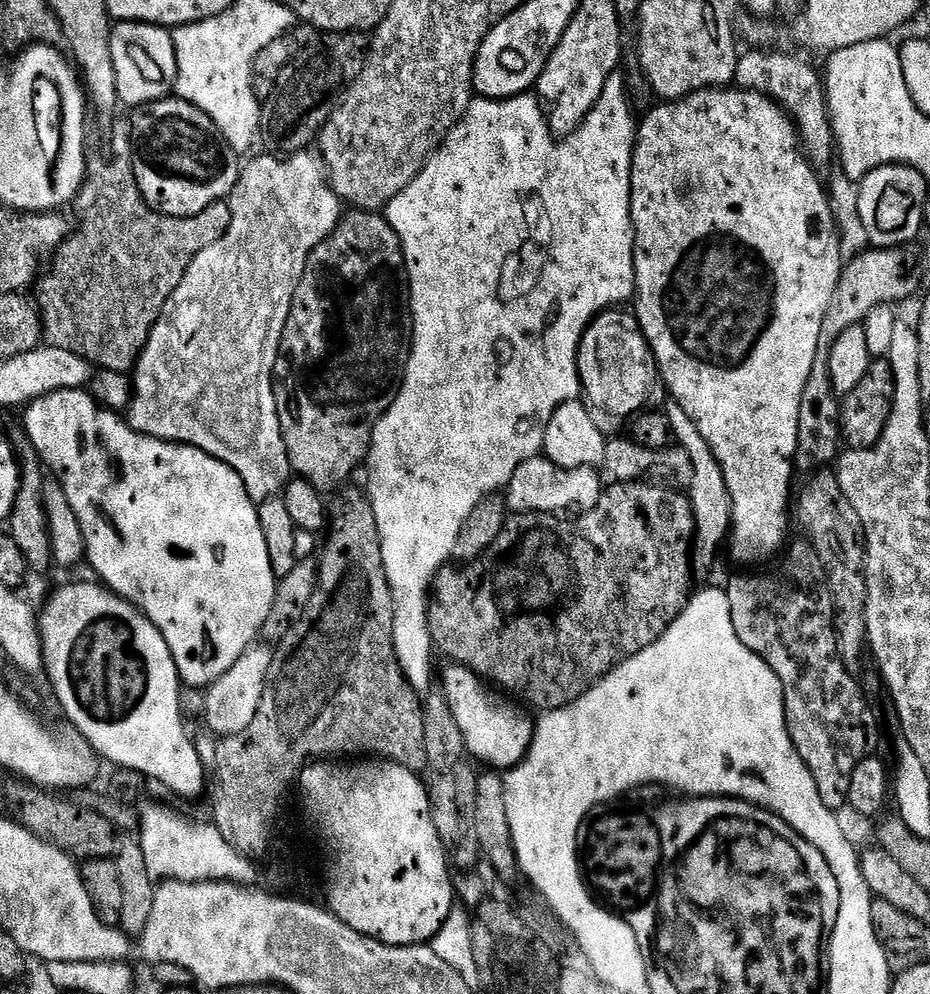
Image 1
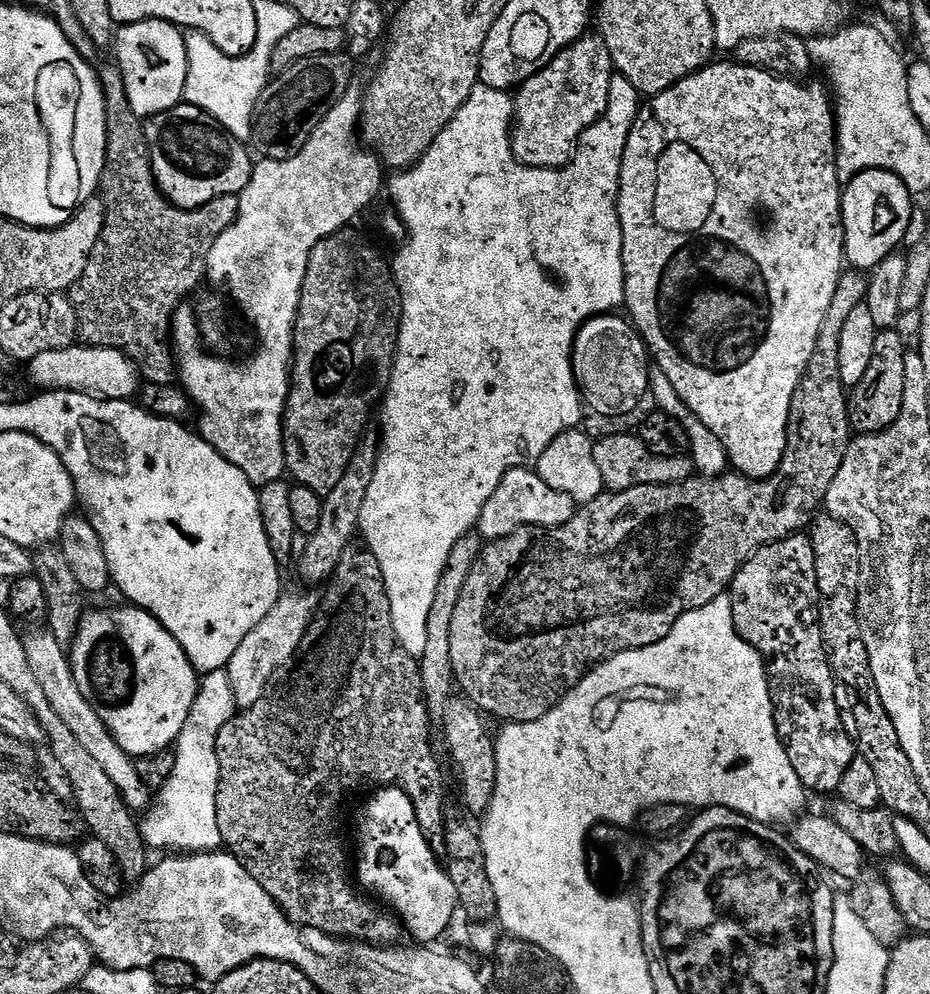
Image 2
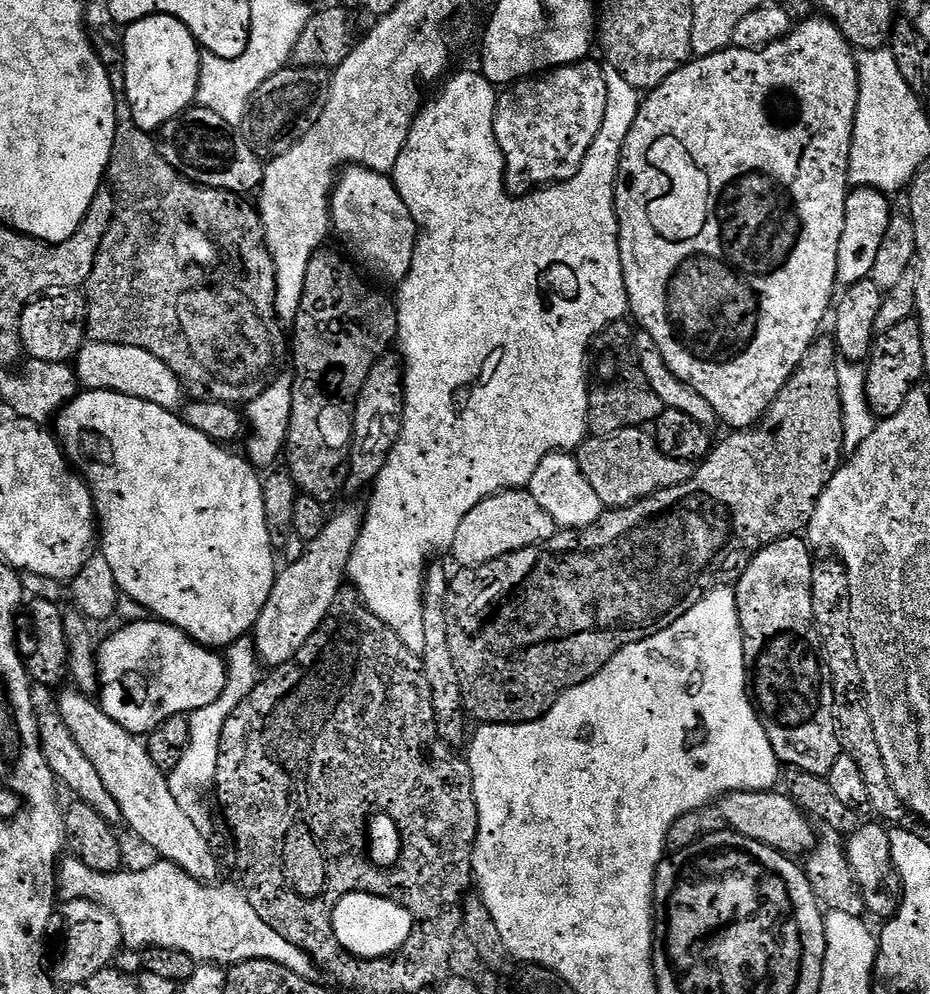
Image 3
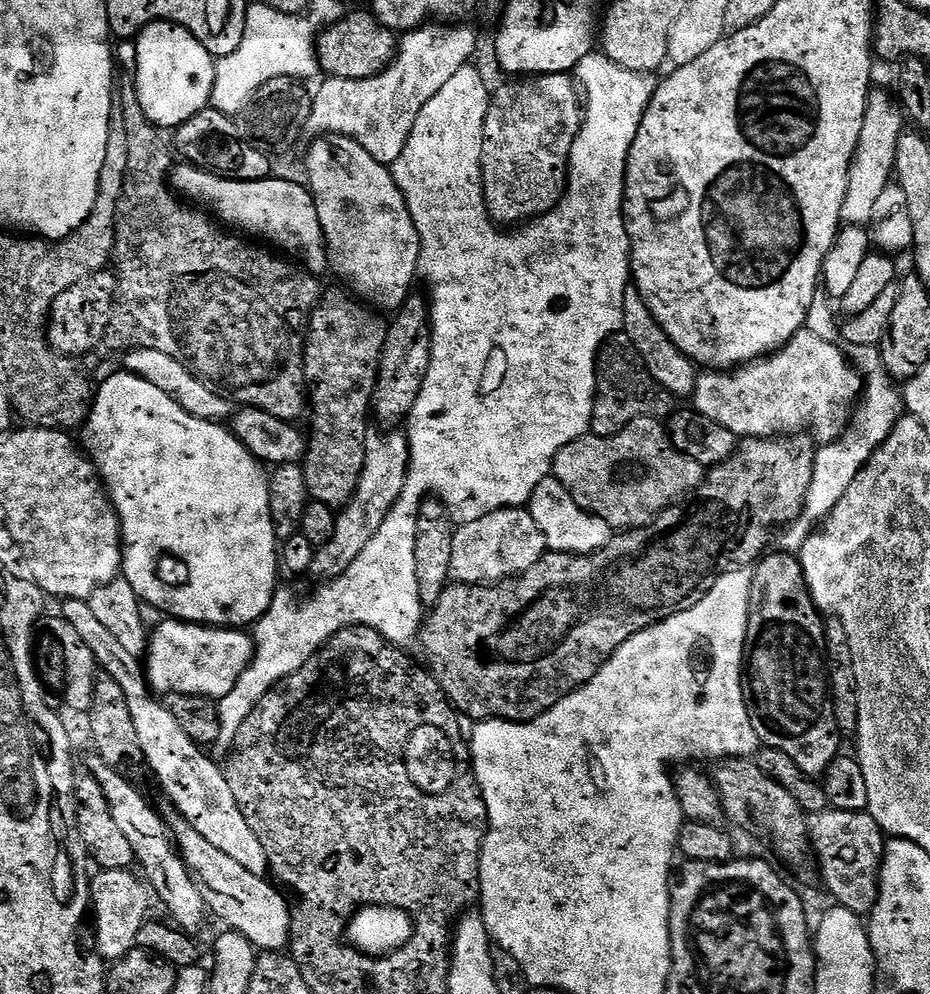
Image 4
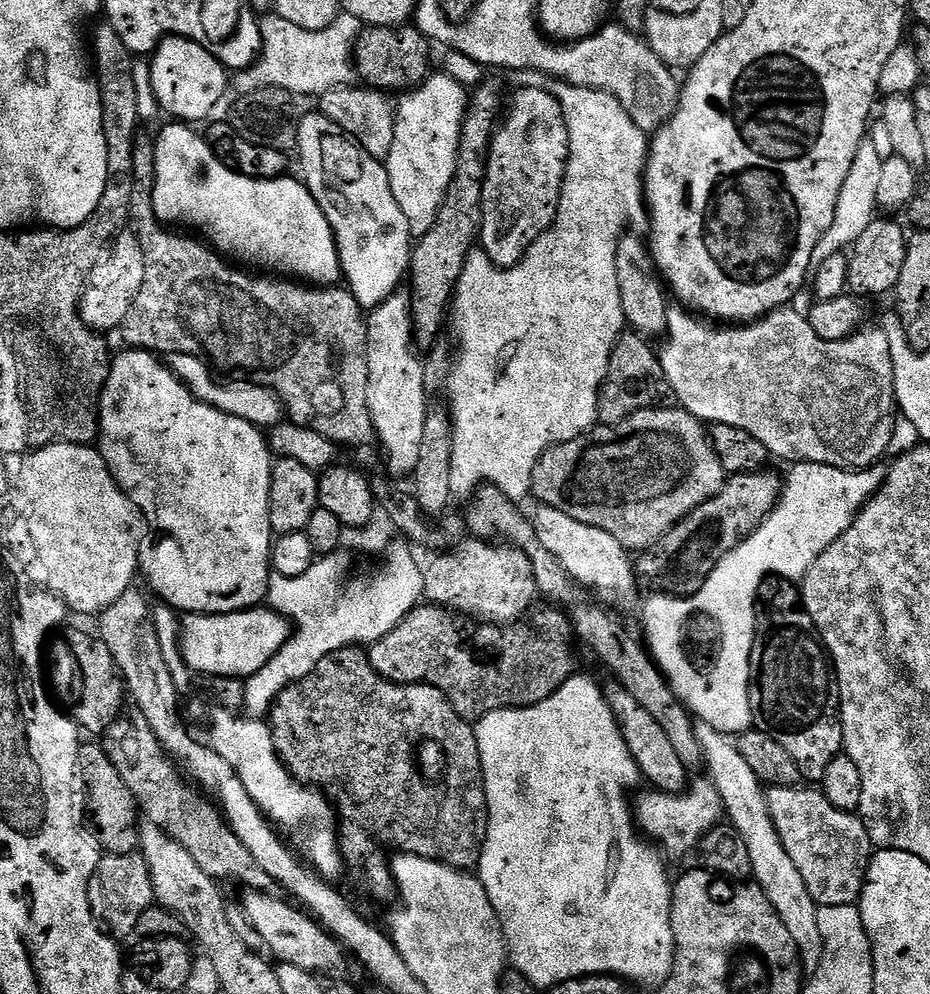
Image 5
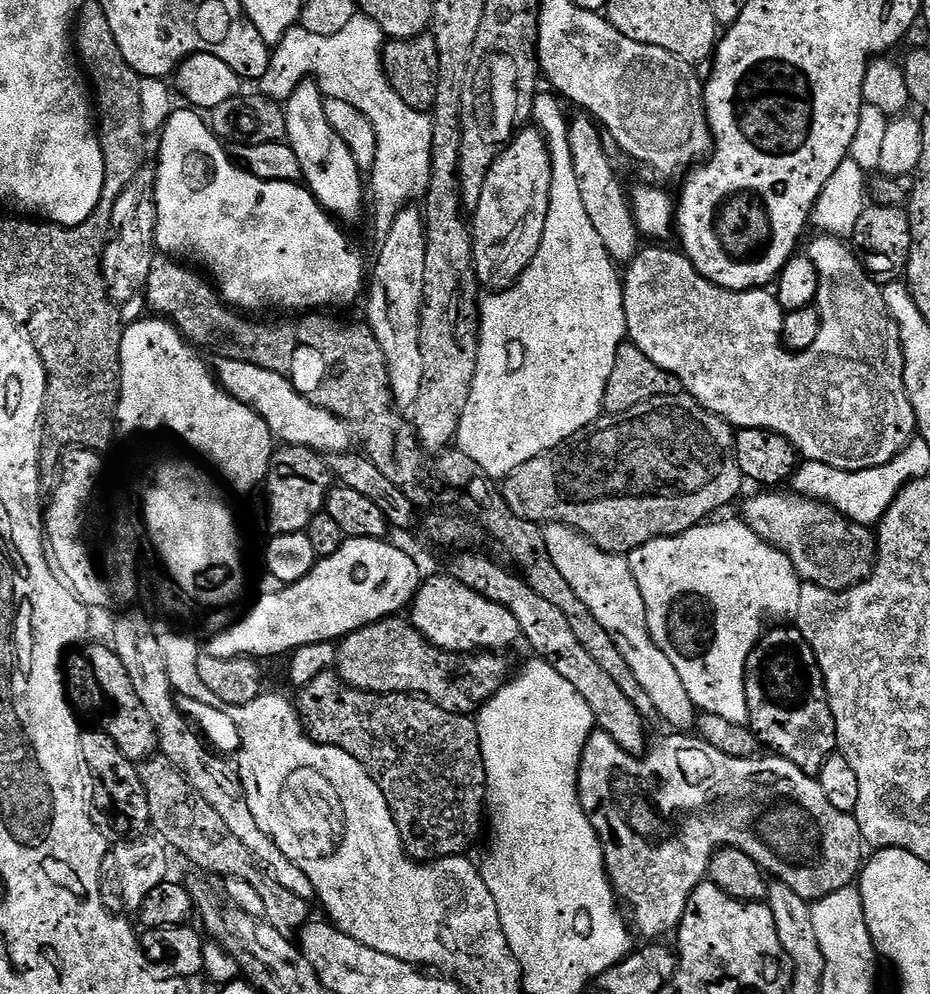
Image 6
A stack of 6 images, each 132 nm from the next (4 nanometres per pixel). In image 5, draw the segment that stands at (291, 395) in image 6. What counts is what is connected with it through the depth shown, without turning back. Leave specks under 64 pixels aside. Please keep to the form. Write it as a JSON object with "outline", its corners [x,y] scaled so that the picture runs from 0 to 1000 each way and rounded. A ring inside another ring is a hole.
{"outline":[[[187,356],[180,359],[178,365],[181,371],[206,393],[209,400],[213,400],[218,406],[225,406],[227,410],[260,421],[260,425],[269,425],[281,433],[290,433],[306,422],[308,411],[302,406],[301,399],[286,388],[274,386],[272,382],[266,380],[249,380],[244,386],[232,379],[235,377],[223,362],[204,356]]]}

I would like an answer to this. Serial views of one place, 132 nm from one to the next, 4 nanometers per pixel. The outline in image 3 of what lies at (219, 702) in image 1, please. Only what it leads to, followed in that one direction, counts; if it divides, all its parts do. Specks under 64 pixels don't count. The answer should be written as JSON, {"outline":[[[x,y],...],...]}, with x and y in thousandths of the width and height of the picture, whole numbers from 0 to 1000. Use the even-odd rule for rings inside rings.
{"outline":[[[370,511],[354,522],[351,533],[342,541],[330,544],[330,551],[320,565],[300,572],[290,602],[282,614],[273,633],[275,658],[281,669],[299,672],[315,664],[329,646],[355,620],[359,602],[372,588],[374,566],[378,564],[381,549],[391,531],[392,512]]]}

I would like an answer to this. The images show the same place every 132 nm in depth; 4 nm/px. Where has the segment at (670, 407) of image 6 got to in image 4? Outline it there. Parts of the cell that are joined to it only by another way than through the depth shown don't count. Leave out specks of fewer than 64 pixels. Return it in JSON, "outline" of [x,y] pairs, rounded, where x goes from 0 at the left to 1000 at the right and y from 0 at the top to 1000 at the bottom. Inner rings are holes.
{"outline":[[[682,421],[659,439],[624,439],[613,449],[604,449],[594,466],[592,478],[622,505],[622,509],[631,511],[643,521],[651,523],[659,533],[694,531],[700,523],[706,523],[716,512],[730,507],[741,497],[748,494],[757,484],[759,473],[746,461],[738,461],[725,449],[718,439],[718,432],[703,421]]]}

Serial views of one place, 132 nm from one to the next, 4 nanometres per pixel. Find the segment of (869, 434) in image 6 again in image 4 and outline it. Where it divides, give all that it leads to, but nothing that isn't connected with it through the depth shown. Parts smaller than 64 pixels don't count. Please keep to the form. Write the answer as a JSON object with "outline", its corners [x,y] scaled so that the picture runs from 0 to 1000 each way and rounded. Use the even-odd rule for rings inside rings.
{"outline":[[[861,332],[828,358],[786,372],[761,372],[749,377],[746,410],[759,421],[776,425],[792,441],[869,436],[885,449],[905,442],[913,434],[928,393],[929,379],[900,347]]]}

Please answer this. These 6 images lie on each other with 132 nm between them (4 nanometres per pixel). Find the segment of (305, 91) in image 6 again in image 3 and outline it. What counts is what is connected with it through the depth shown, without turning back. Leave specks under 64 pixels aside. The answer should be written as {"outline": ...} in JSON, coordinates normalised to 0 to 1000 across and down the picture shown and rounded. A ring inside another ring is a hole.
{"outline":[[[378,167],[362,180],[357,191],[356,232],[398,271],[423,284],[434,282],[444,267],[449,230],[426,186],[412,173]]]}

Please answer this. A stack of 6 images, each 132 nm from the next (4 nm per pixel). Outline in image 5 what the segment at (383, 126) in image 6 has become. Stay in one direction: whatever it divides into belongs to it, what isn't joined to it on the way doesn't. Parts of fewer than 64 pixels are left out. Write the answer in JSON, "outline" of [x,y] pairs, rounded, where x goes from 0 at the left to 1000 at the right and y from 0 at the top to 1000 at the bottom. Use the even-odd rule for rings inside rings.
{"outline":[[[367,11],[366,16],[359,18],[359,22],[355,22],[355,26],[351,26],[351,30],[334,32],[325,30],[325,26],[315,26],[302,16],[288,15],[280,20],[280,54],[274,65],[261,69],[255,75],[258,76],[255,80],[253,77],[252,89],[255,89],[255,94],[278,93],[281,89],[302,89],[314,94],[318,99],[323,99],[323,97],[343,99],[357,89],[374,87],[380,84],[381,49],[383,39],[387,37],[389,31],[389,25],[385,18],[381,18],[375,12]],[[468,76],[442,94],[443,101],[437,102],[434,109],[425,110],[424,147],[419,147],[415,162],[424,203],[428,203],[432,215],[437,215],[437,223],[447,239],[458,236],[462,227],[467,227],[473,204],[488,179],[497,123],[505,100],[492,81]]]}

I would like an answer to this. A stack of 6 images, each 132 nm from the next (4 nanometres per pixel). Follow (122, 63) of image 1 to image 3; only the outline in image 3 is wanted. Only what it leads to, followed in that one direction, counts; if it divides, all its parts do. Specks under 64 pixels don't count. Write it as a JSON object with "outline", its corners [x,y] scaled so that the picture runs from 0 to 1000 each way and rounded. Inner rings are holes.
{"outline":[[[158,16],[137,25],[132,32],[135,99],[142,108],[142,118],[154,133],[171,134],[175,125],[208,108],[217,49],[204,30],[186,16]]]}

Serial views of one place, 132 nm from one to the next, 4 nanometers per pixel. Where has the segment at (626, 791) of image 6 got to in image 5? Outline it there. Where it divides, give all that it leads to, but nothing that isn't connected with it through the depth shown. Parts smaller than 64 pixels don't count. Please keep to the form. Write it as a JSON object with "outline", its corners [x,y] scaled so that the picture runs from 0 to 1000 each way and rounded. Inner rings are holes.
{"outline":[[[757,783],[747,789],[748,786],[730,799],[704,795],[689,796],[689,801],[685,805],[683,802],[682,805],[685,834],[702,850],[709,851],[715,858],[718,856],[723,861],[735,861],[739,857],[747,858],[753,852],[753,845],[765,833],[771,832],[778,821],[778,808],[775,807],[769,791]],[[844,791],[841,793],[827,792],[824,800],[826,802],[826,818],[830,820],[832,831],[837,835],[837,843],[841,843],[841,851],[845,851],[845,859],[849,859],[854,871],[858,871],[858,879],[862,879],[862,887],[867,887],[867,895],[871,895],[871,903],[875,903],[878,911],[887,913],[888,911],[910,911],[911,909],[920,909],[925,904],[927,895],[929,894],[929,881],[933,878],[933,867],[940,860],[940,850],[933,841],[933,836],[929,830],[929,826],[924,820],[915,817],[906,817],[897,811],[892,811],[892,807],[886,802],[885,796],[875,794],[873,791],[865,791],[869,793],[860,793],[861,791]]]}

